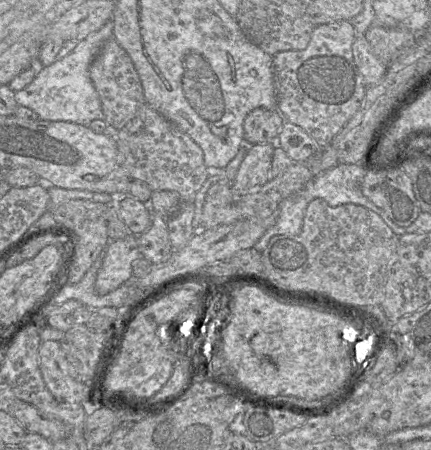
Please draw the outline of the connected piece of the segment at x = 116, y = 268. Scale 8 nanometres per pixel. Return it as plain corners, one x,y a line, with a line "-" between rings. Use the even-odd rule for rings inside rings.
130,233
124,239
109,241
97,273
95,292
106,295
123,285
132,277
132,265
140,257
138,236

